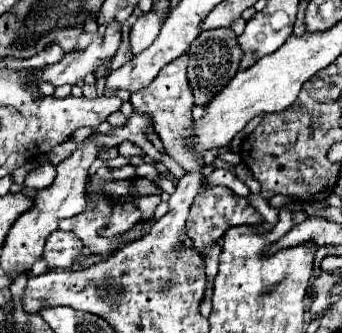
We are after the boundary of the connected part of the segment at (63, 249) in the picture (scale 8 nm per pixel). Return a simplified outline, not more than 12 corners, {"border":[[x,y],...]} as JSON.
{"border":[[73,233],[49,235],[41,259],[49,269],[71,269],[83,251]]}

